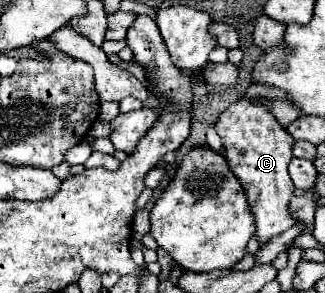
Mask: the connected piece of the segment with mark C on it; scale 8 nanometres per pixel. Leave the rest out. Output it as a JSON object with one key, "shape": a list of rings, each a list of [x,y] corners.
{"shape":[[[239,99],[231,103],[217,119],[215,131],[225,143],[225,157],[229,161],[231,171],[235,177],[241,181],[251,213],[255,215],[255,225],[257,231],[255,235],[259,237],[261,243],[269,241],[273,235],[293,227],[293,219],[289,217],[287,205],[289,199],[293,197],[293,181],[287,173],[287,165],[291,161],[291,147],[293,147],[293,137],[277,123],[275,115],[261,103],[249,101],[249,99]]]}

